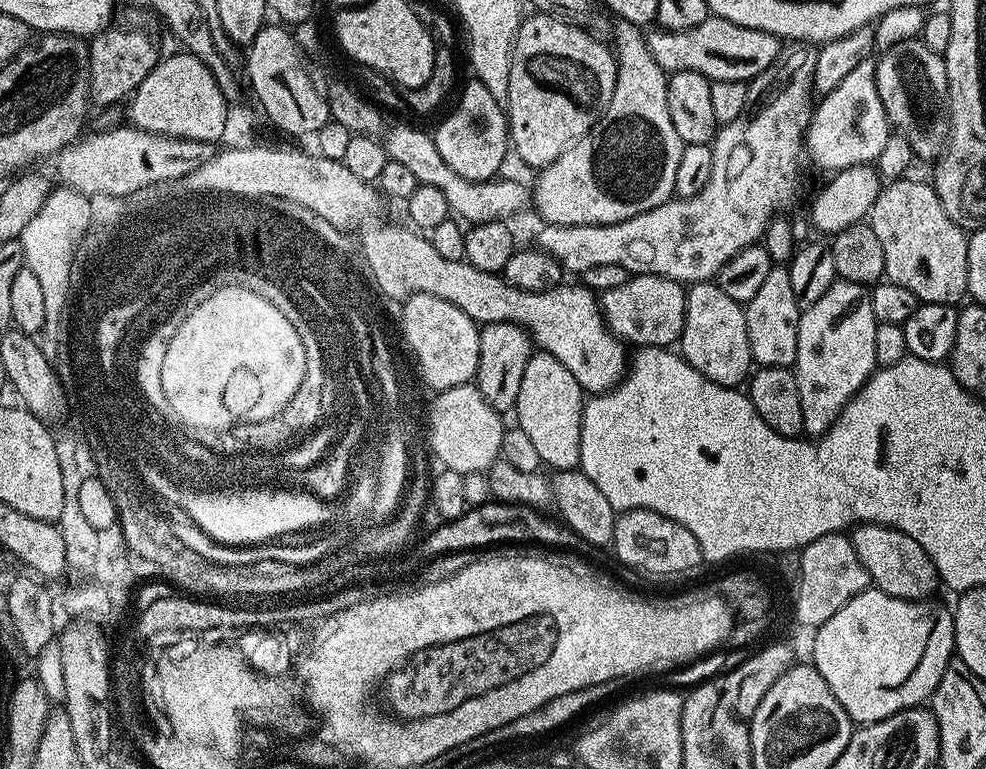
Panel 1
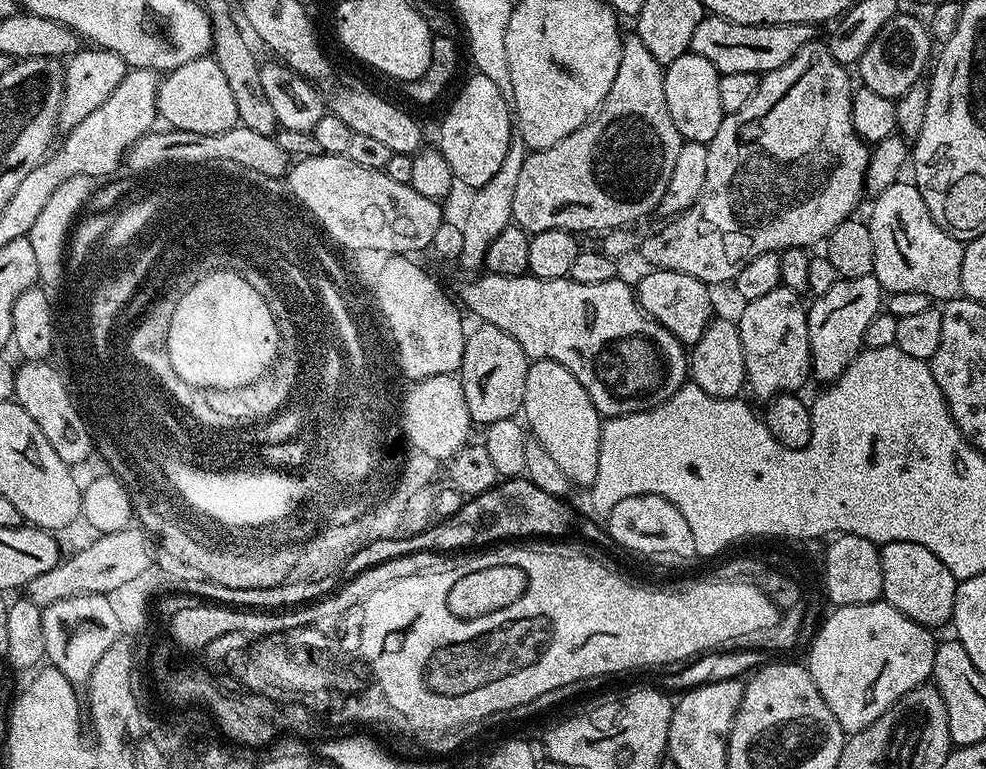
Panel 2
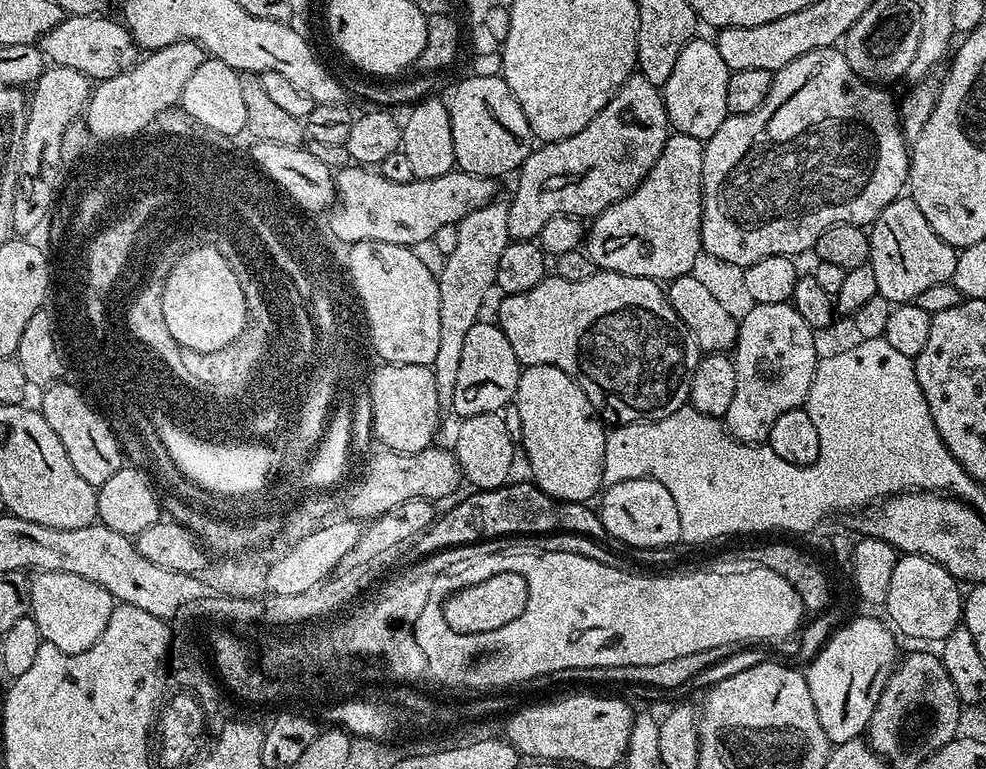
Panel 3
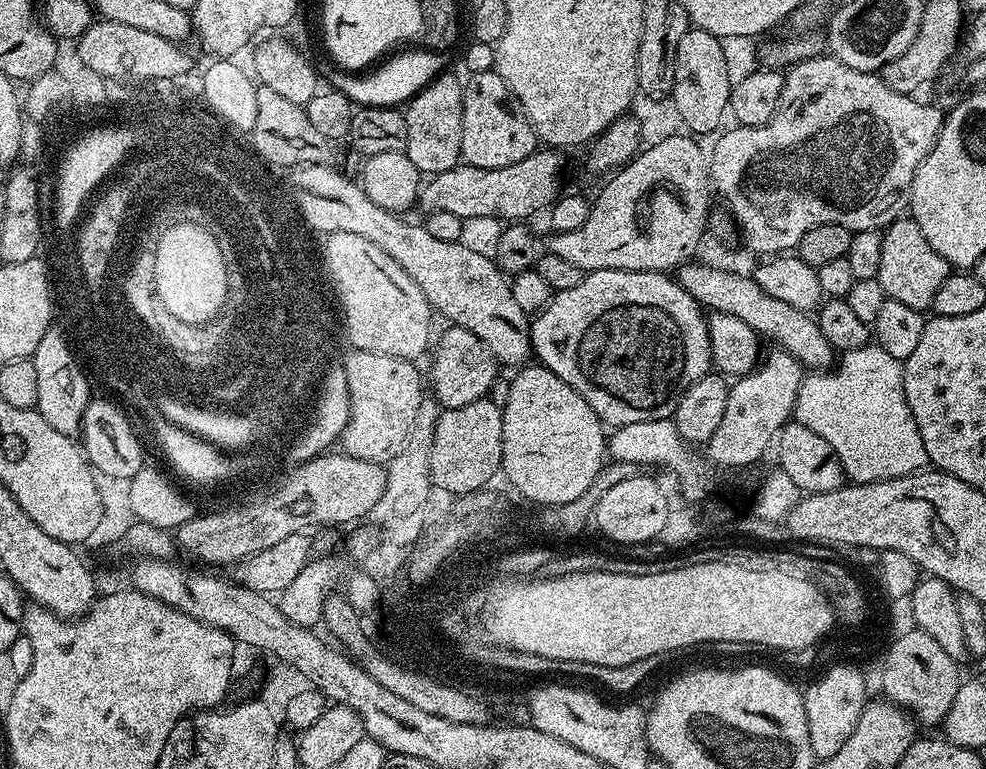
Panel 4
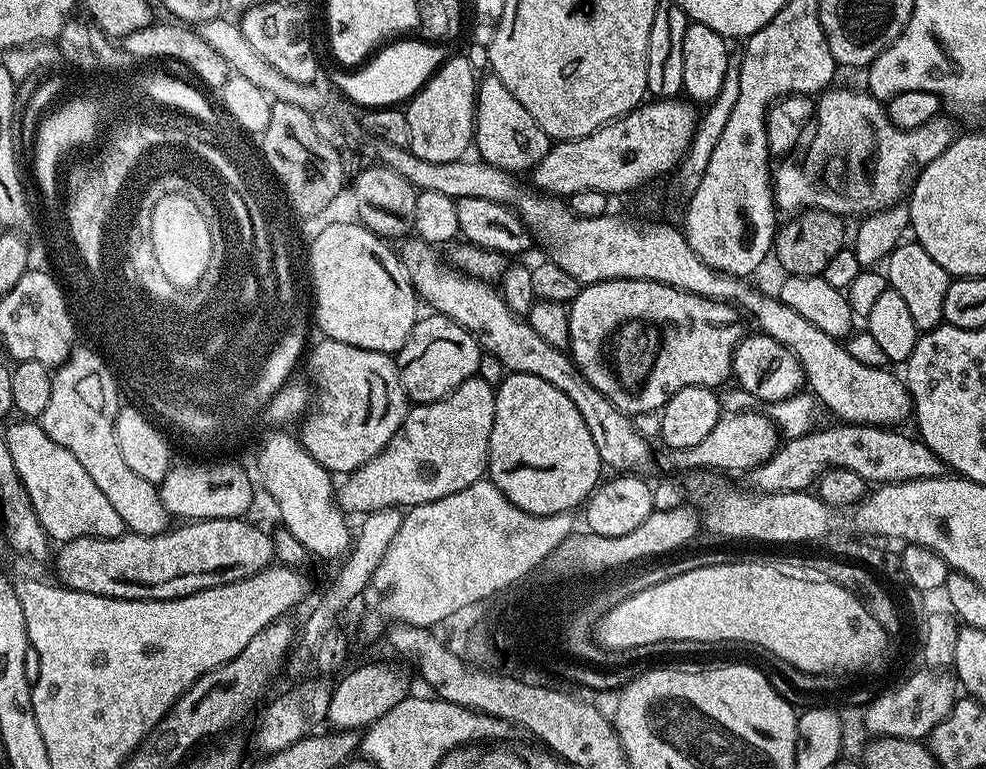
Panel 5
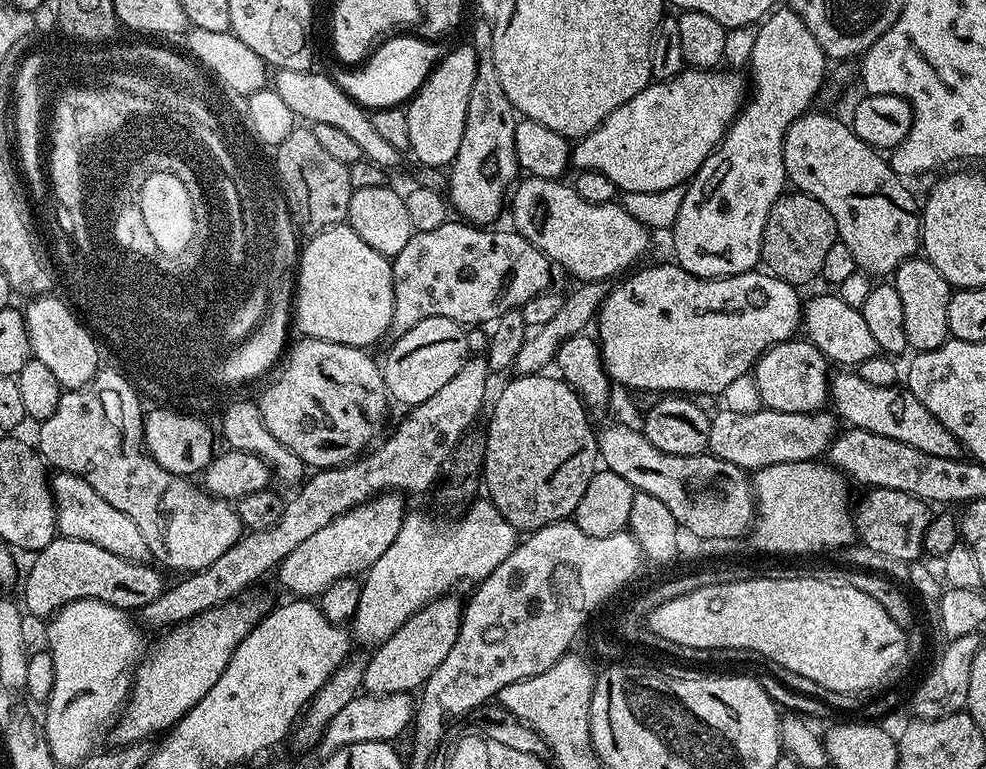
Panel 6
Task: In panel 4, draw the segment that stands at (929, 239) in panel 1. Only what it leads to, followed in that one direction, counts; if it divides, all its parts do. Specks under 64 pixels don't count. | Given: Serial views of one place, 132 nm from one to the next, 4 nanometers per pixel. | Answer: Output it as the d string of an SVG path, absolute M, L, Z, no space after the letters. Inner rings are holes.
M897 218L893 224L889 224L887 228L883 229L882 262L878 265L876 279L879 280L887 299L897 300L904 303L905 306L924 312L931 309L934 294L938 294L942 282L946 282L949 274L950 265L946 262L946 258L942 258L942 254L938 254L934 250L934 246L930 246L930 242L926 242L922 230L918 230L918 226L910 218Z

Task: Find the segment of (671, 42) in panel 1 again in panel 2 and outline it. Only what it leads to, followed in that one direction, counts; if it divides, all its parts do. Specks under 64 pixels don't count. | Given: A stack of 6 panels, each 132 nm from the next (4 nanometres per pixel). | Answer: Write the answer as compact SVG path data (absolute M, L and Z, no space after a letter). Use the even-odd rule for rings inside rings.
M705 15L694 30L691 51L702 54L714 62L721 74L738 74L739 72L773 72L778 70L802 46L813 43L813 25L811 24L735 24L721 16Z

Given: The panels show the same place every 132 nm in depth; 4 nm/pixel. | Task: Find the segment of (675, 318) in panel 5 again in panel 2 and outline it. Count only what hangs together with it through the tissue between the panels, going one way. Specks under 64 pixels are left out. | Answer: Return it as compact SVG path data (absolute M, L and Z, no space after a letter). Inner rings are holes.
M531 274L476 277L460 288L463 307L481 316L483 323L510 334L532 360L553 360L566 366L582 382L601 417L656 408L686 383L685 345L641 310L633 285L623 278L586 286L567 278L547 280Z

